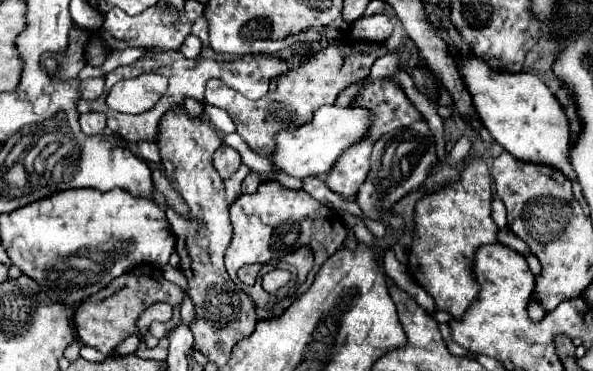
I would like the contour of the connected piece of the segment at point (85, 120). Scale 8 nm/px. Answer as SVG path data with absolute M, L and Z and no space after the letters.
M85 113L79 117L81 131L85 135L99 135L105 129L105 115L103 113Z

